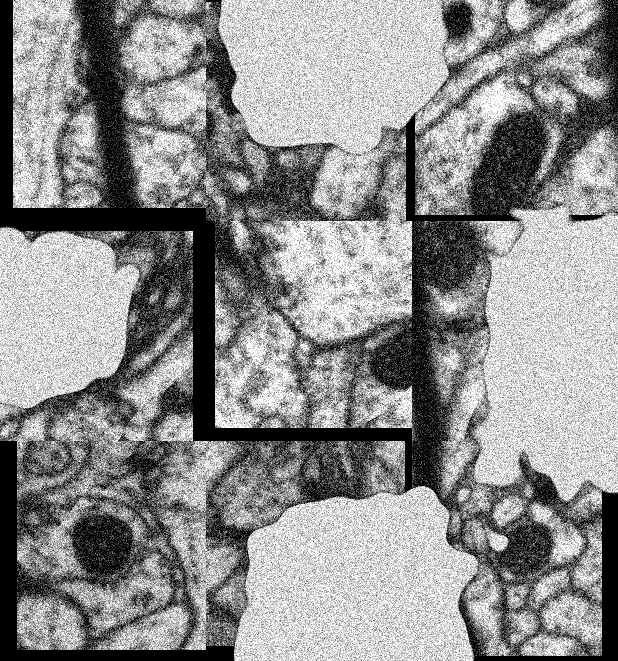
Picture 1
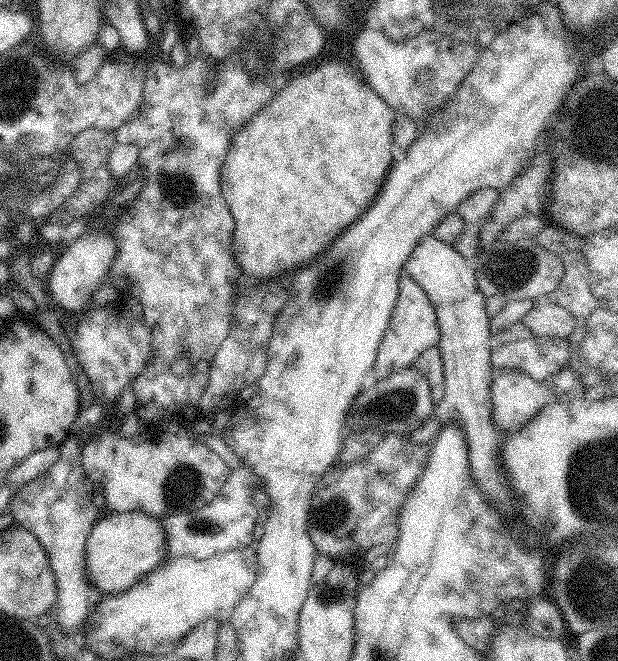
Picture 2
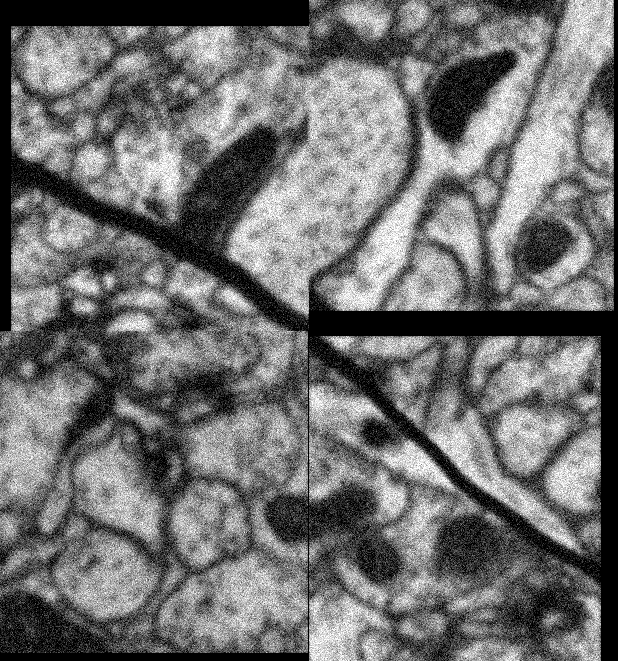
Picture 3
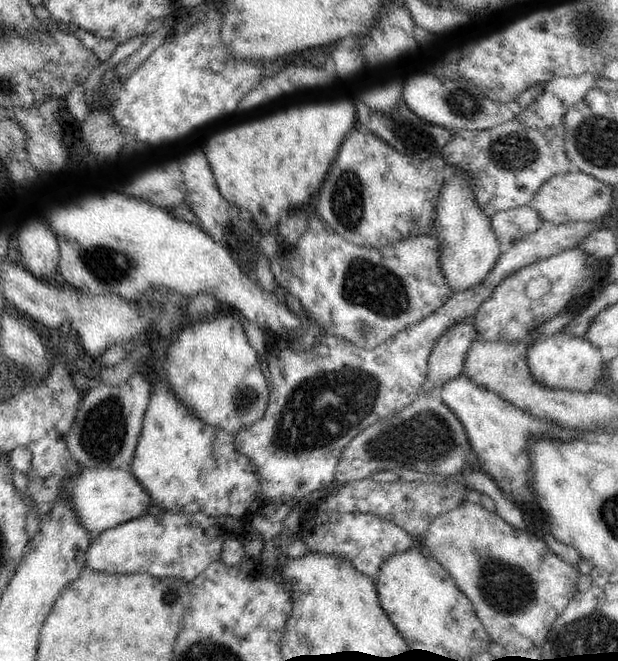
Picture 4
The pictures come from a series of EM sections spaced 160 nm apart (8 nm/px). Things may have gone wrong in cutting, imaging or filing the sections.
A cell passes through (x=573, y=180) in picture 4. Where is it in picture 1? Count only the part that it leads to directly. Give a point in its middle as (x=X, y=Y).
(x=565, y=613)

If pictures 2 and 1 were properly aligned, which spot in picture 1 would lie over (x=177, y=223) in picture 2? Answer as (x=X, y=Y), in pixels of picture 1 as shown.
(x=234, y=328)

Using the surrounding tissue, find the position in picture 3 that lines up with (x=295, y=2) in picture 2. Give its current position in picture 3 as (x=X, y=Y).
(x=300, y=32)

